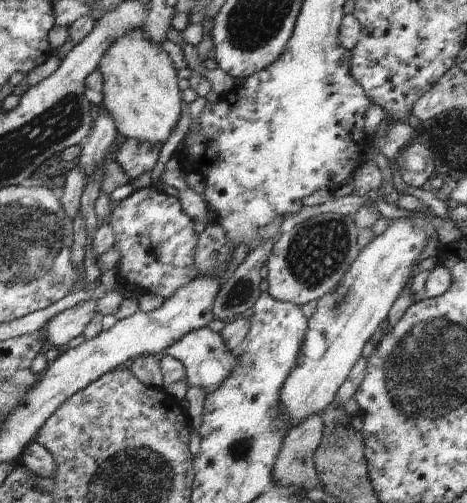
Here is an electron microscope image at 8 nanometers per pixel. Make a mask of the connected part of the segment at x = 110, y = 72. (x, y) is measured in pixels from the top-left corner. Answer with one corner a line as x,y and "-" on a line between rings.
141,29
132,30
120,36
102,58
99,68
104,78
104,104
115,121
118,132
124,138
136,138
139,141
162,145
169,140
173,128
179,122
183,106
182,91
179,90
179,79
184,74
175,68
171,56
163,46
147,37

